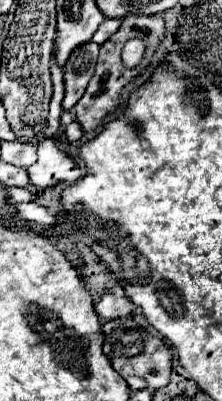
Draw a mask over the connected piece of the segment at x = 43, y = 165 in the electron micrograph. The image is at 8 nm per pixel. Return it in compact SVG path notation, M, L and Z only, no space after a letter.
M44 140L42 144L38 144L38 160L26 170L30 174L30 182L36 186L52 186L60 180L74 182L84 174L74 164L74 160L52 140Z

